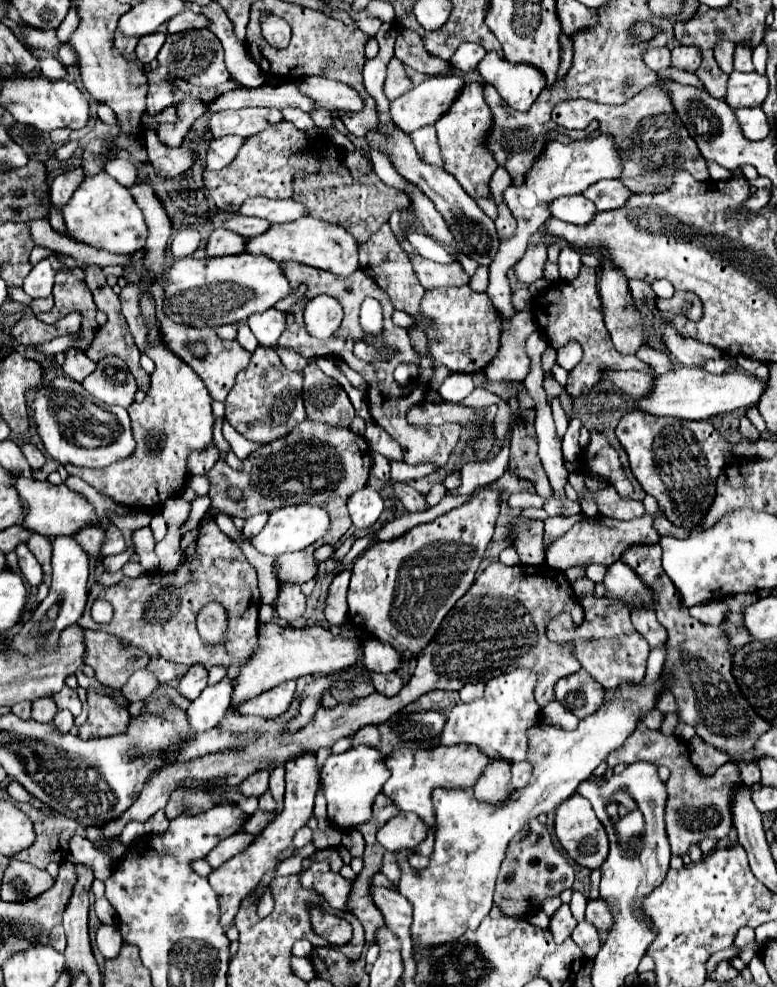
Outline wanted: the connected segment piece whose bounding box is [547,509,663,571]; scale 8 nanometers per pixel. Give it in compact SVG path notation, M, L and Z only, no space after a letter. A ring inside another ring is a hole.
M657 509L653 515L643 515L629 521L615 521L615 519L583 519L575 523L565 535L561 535L555 543L547 545L547 565L557 571L565 571L579 563L601 563L611 565L613 561L621 559L625 545L633 543L657 543L659 533L655 529L655 519L663 517L663 511Z

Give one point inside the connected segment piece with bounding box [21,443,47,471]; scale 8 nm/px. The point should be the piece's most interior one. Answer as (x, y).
(36, 459)

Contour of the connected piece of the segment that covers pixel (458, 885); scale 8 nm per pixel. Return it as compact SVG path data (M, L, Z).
M657 679L651 687L639 691L637 685L623 685L619 699L605 705L597 713L585 717L575 731L565 731L553 725L535 725L527 731L529 751L527 761L533 765L531 779L525 787L515 789L501 803L477 801L473 789L435 789L435 849L425 869L409 865L409 849L395 851L401 869L399 891L413 905L411 941L413 947L427 943L429 947L445 941L455 943L467 931L477 931L481 921L493 907L495 879L505 859L509 841L531 821L543 813L557 809L577 785L595 771L595 767L617 749L629 733L633 733L641 715L653 709L657 693L667 689L665 679Z

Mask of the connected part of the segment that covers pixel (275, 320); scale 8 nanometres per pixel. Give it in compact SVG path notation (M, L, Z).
M269 309L261 315L249 317L247 325L255 333L259 345L273 347L279 341L283 329L285 329L285 313L279 311L279 309Z

